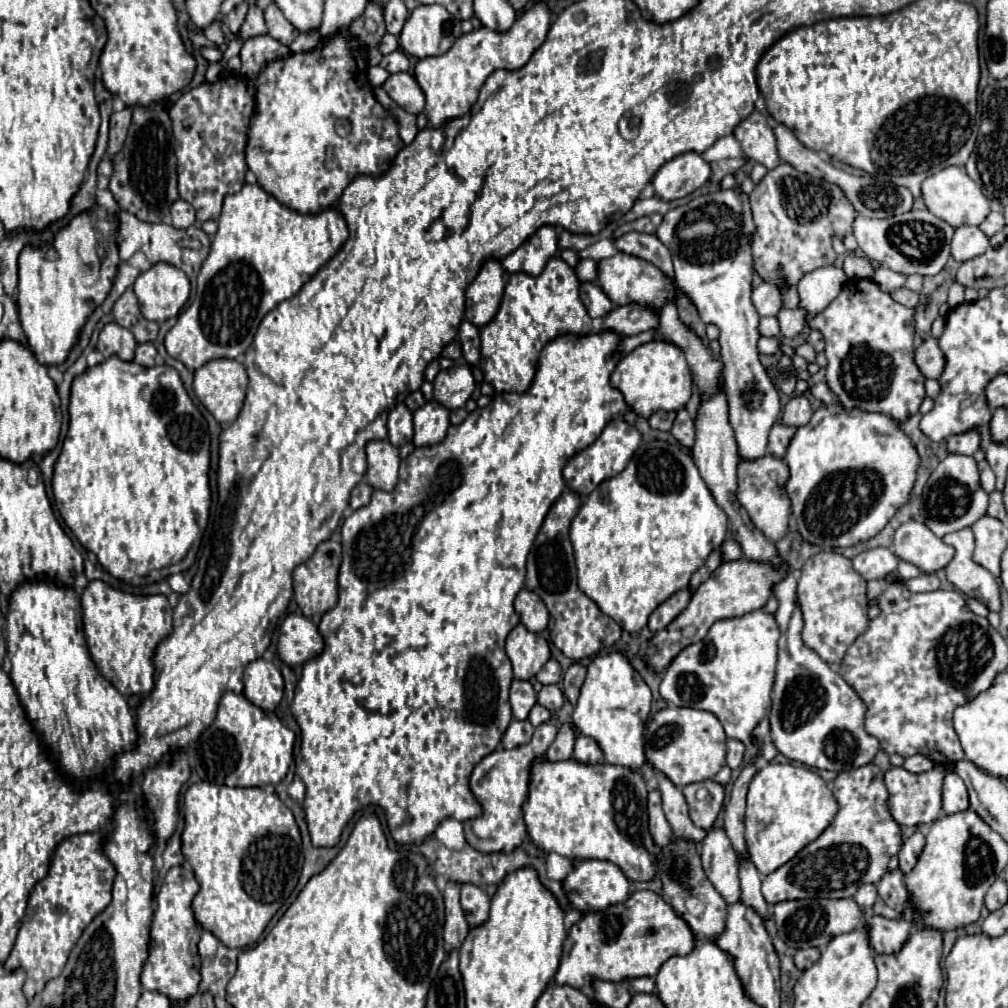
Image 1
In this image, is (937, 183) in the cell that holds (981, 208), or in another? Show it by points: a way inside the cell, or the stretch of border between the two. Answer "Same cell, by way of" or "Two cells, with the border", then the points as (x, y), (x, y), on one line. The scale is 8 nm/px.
Same cell, by way of (960, 197)

